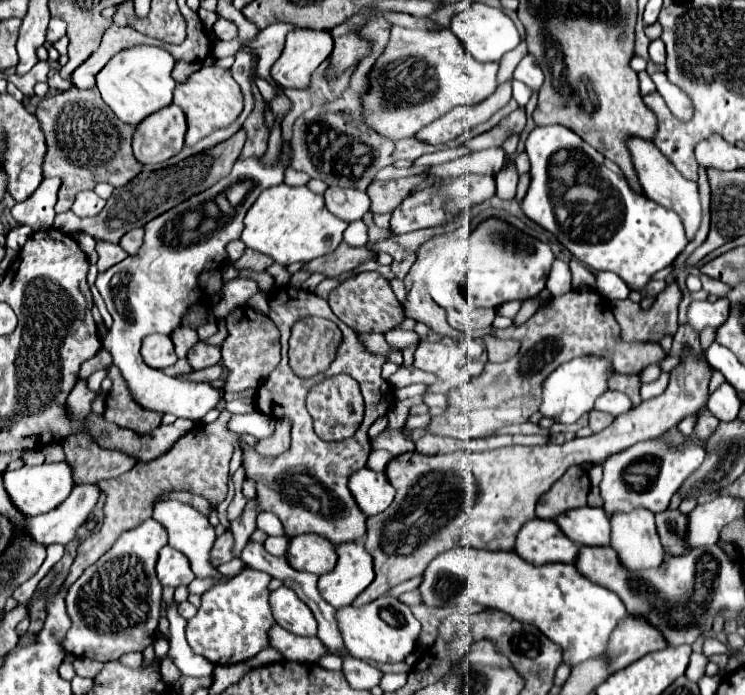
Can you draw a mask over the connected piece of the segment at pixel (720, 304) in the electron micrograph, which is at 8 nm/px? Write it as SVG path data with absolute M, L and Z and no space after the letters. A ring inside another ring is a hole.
M719 298L717 302L709 300L693 300L687 308L687 324L695 330L701 332L703 328L719 328L729 316L729 300Z

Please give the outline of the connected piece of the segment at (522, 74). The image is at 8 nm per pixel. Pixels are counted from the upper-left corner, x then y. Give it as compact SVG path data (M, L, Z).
M527 54L527 56L519 62L519 66L515 68L515 76L513 76L513 78L525 82L533 92L541 90L541 86L543 86L543 72L541 72L539 64L535 62L535 58L533 58L531 54Z

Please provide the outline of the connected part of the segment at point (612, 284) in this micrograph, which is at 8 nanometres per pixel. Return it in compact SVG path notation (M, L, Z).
M595 272L595 280L597 280L597 292L603 294L603 298L607 300L623 300L629 296L627 284L617 274Z

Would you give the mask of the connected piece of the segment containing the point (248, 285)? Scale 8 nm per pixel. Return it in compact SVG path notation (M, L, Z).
M235 278L231 282L225 282L221 292L223 292L223 298L213 310L217 318L225 318L233 308L237 308L239 304L245 304L257 292L257 282Z

